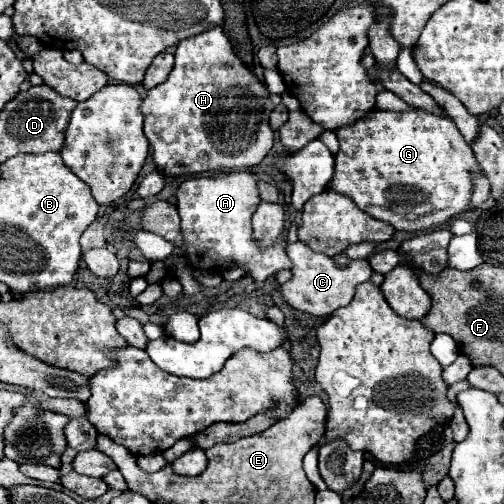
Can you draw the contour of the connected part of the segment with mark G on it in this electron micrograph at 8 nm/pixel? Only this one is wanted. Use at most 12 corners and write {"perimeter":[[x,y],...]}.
{"perimeter":[[450,118],[336,130],[330,190],[396,230],[466,212],[480,168]]}

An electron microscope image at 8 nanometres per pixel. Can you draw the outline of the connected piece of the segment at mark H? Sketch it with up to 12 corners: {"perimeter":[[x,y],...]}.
{"perimeter":[[220,26],[140,106],[166,176],[260,164],[274,104]]}

